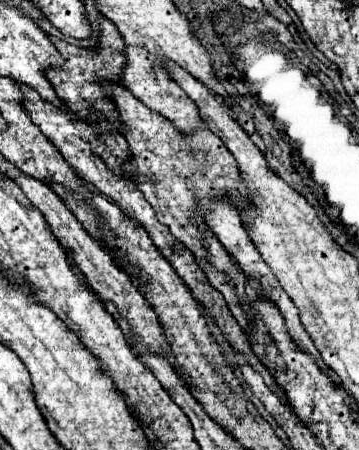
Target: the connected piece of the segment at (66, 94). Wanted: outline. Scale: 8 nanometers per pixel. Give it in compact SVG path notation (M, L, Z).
M101 16L101 22L99 22L99 30L101 30L101 40L97 44L97 48L79 48L79 46L73 46L61 38L55 38L55 48L61 52L61 58L63 58L63 68L47 68L47 80L51 82L51 86L55 88L57 96L69 104L67 108L75 114L79 114L81 118L89 118L89 112L101 112L103 118L107 118L111 124L115 124L115 108L109 100L105 100L105 96L101 94L99 90L99 80L105 76L107 80L115 80L119 82L119 76L121 76L121 68L125 66L125 58L119 56L125 48L123 44L123 38L119 34L119 30L115 28L115 24L111 20L105 20L105 16Z

